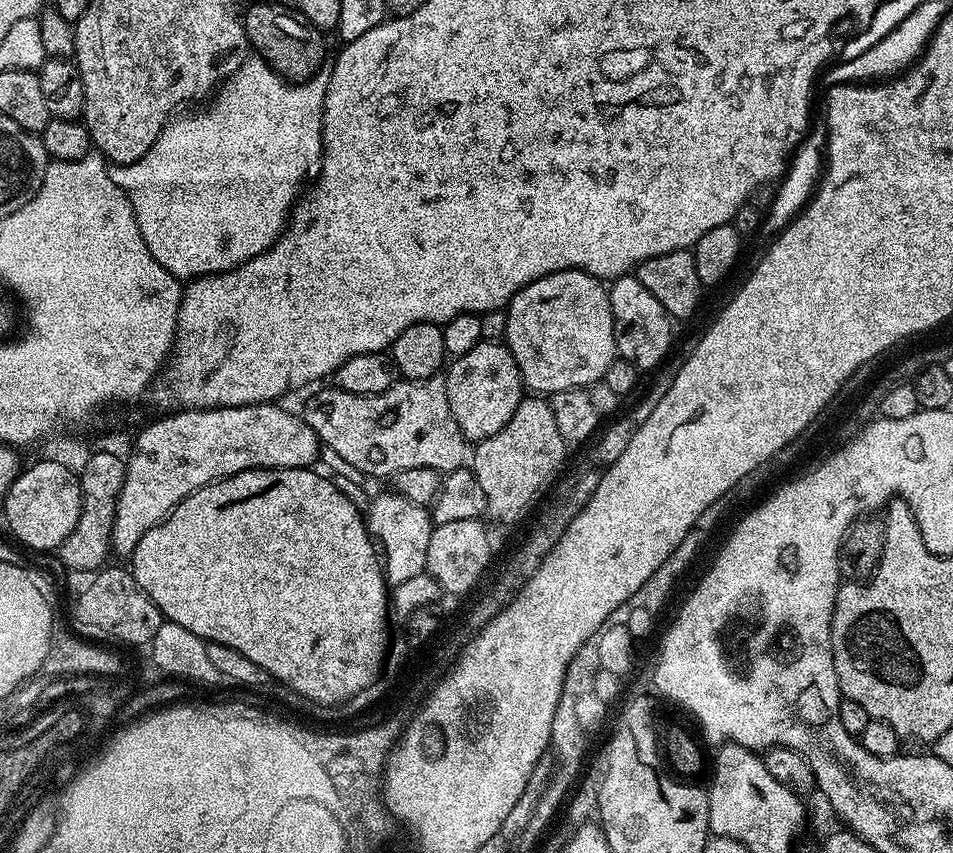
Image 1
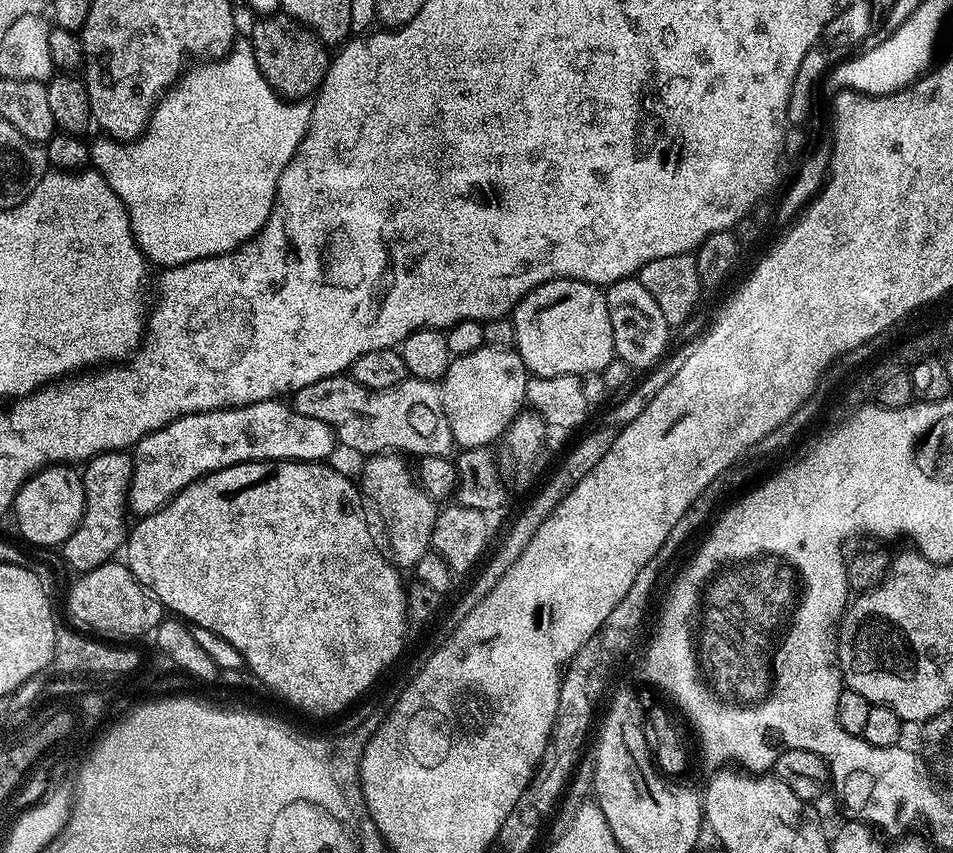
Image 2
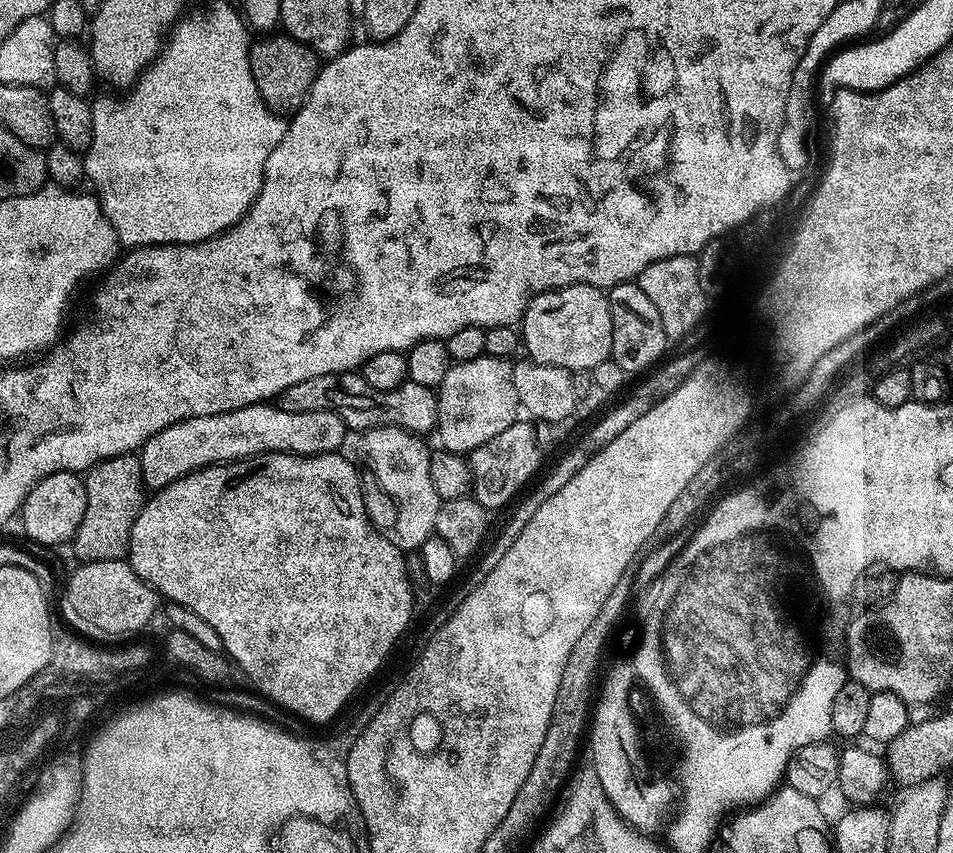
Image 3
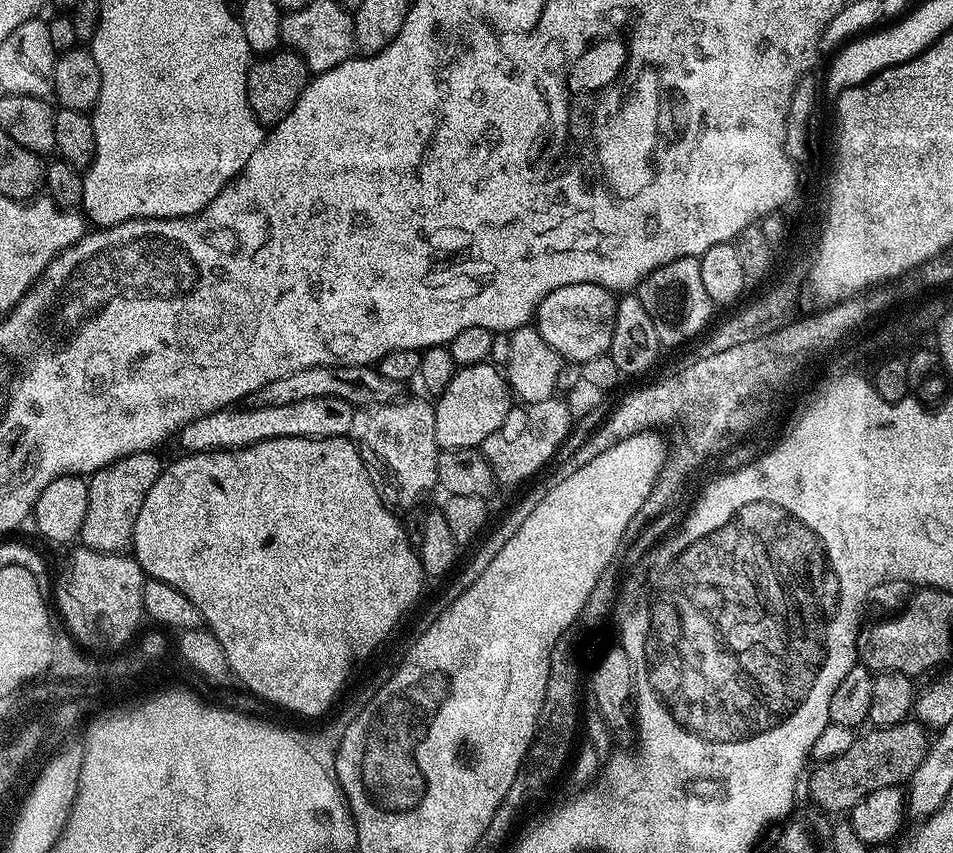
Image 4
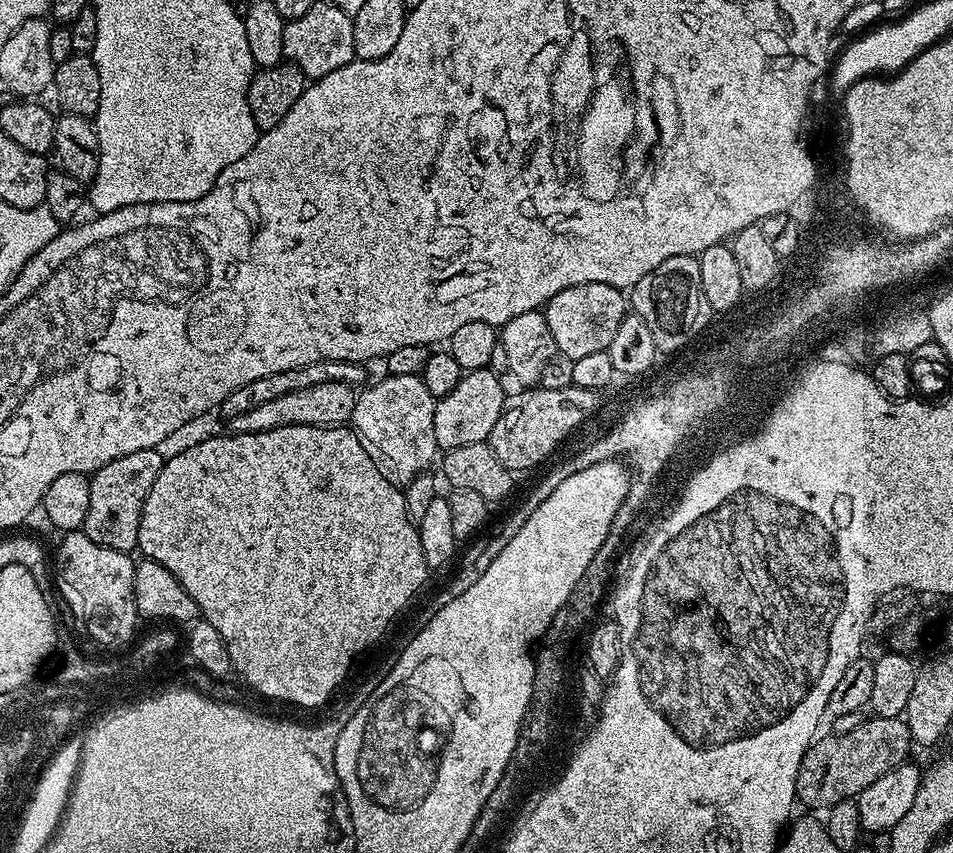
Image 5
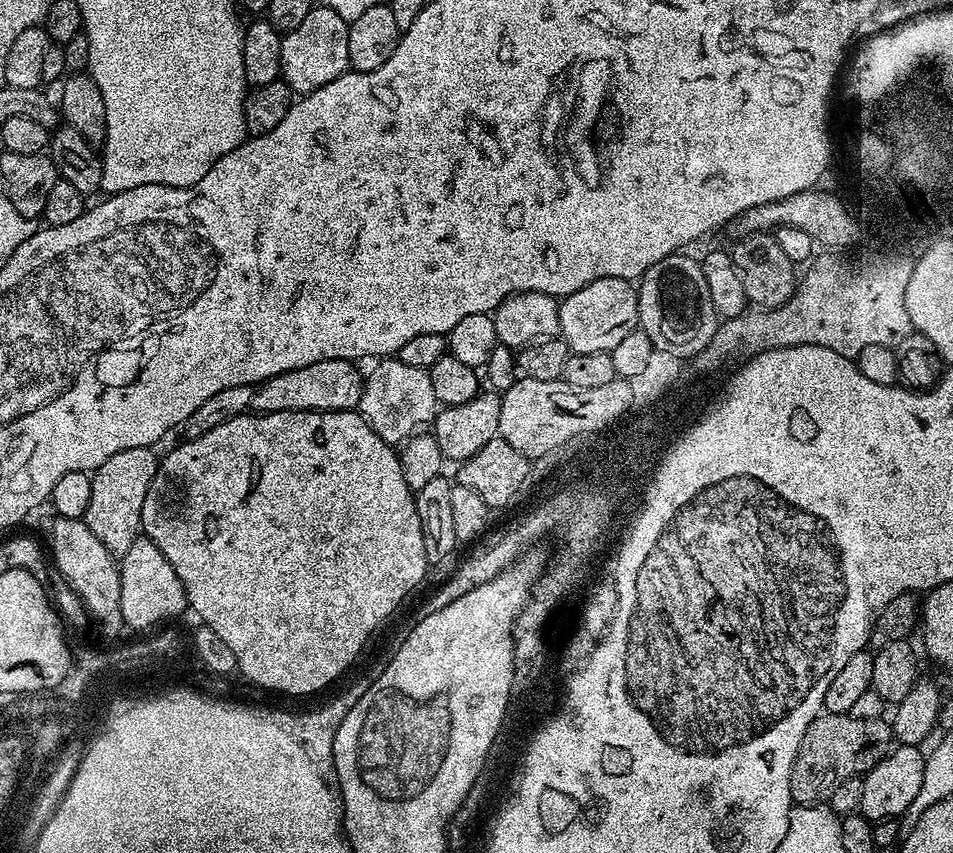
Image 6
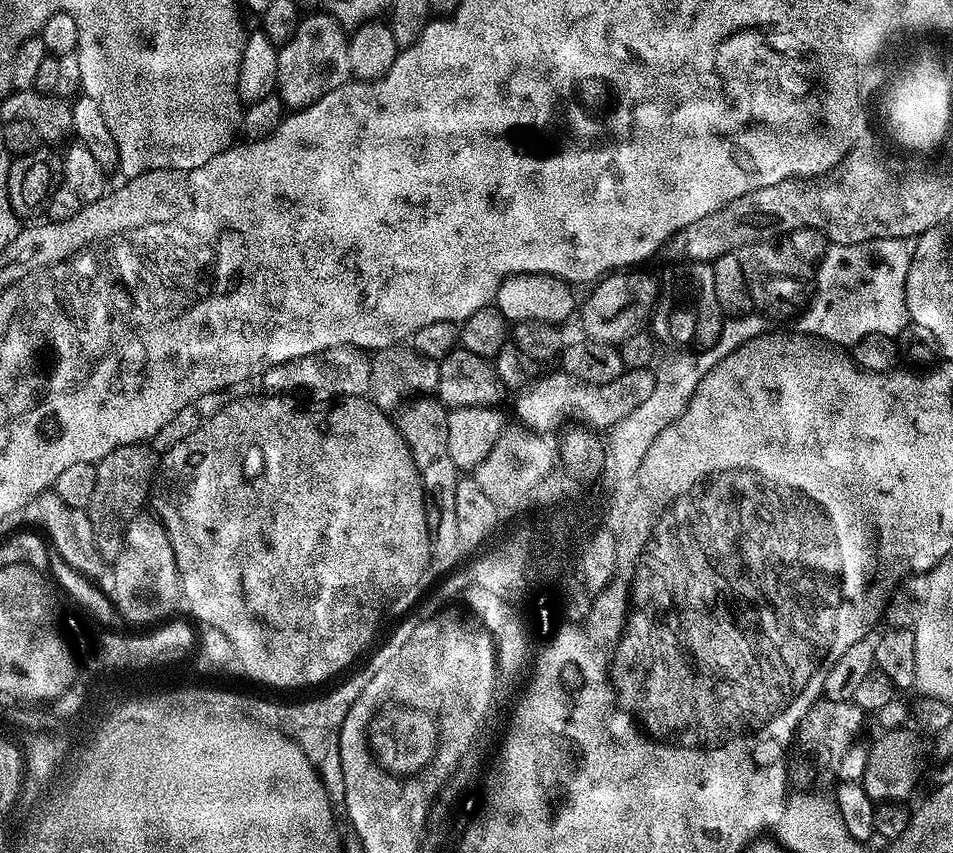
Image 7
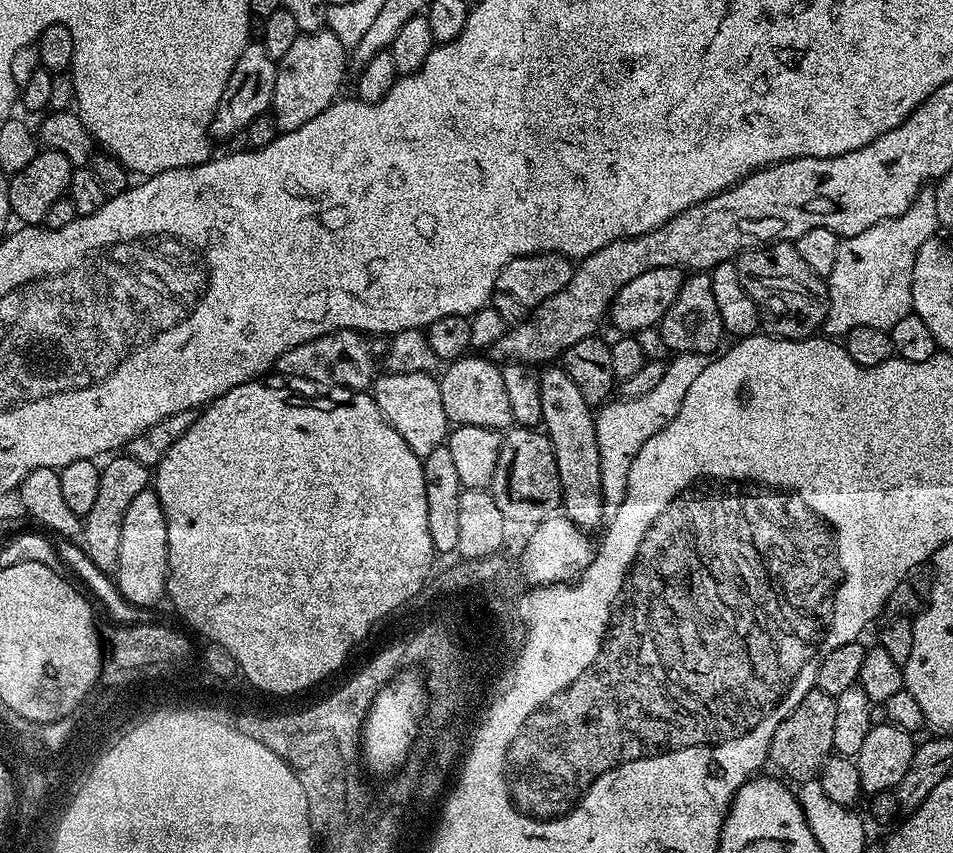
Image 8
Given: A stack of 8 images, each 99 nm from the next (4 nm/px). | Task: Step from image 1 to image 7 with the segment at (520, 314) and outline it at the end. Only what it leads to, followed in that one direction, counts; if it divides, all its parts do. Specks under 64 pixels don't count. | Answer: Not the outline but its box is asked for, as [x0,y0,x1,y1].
[578,270,658,346]

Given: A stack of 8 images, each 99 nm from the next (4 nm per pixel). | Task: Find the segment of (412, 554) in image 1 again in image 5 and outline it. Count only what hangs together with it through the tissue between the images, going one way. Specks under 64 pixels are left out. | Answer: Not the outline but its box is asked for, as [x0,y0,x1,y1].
[351,375,439,482]

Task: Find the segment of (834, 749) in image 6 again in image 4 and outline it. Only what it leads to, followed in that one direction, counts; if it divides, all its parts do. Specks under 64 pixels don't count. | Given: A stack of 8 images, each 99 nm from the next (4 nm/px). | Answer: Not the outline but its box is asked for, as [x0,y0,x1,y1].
[808,718,930,814]

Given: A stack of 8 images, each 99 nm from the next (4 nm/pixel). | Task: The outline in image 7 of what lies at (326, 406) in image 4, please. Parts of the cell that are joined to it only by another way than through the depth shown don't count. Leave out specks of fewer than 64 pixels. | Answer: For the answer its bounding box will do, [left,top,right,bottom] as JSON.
[258,344,370,397]

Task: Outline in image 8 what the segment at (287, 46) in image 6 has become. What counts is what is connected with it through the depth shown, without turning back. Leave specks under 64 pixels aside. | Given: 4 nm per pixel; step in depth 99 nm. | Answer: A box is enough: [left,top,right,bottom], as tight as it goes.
[270,30,340,132]

